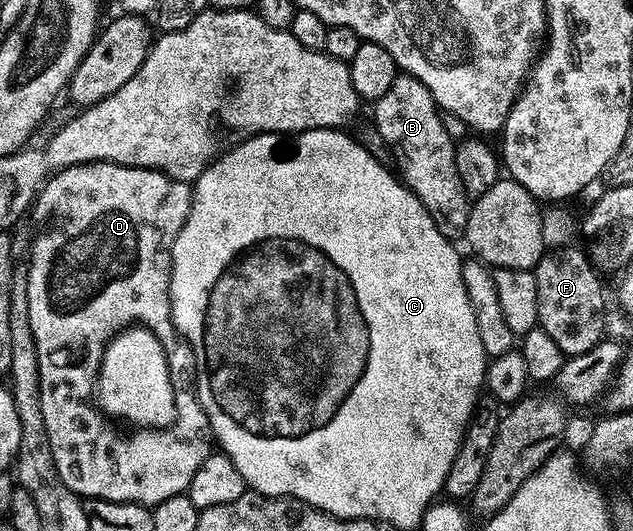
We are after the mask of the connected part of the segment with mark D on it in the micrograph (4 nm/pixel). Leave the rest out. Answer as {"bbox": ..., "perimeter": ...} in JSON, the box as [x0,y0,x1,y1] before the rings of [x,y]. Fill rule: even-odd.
{"bbox":[27,162,213,508],"perimeter":[[[81,162],[73,166],[67,166],[64,170],[52,173],[43,183],[43,189],[39,191],[33,203],[33,215],[40,222],[39,231],[29,246],[31,254],[31,266],[27,271],[27,295],[29,296],[29,324],[33,328],[33,340],[37,344],[37,364],[39,365],[39,379],[41,380],[41,412],[45,416],[45,432],[49,432],[49,448],[53,452],[53,464],[61,476],[61,480],[80,498],[100,498],[110,502],[136,502],[138,506],[154,508],[169,496],[186,494],[189,488],[189,480],[193,480],[193,472],[205,464],[205,460],[213,453],[213,435],[211,425],[203,411],[203,405],[199,403],[196,391],[190,390],[188,394],[179,394],[179,426],[175,430],[167,430],[167,434],[135,434],[131,442],[127,438],[115,438],[99,417],[104,411],[92,405],[92,397],[96,393],[98,379],[96,373],[99,370],[103,353],[112,345],[111,338],[118,336],[122,330],[130,326],[144,326],[146,333],[152,334],[168,348],[171,348],[171,370],[175,370],[175,386],[193,386],[193,370],[190,365],[185,366],[182,350],[178,347],[181,339],[171,319],[171,249],[185,224],[185,220],[191,211],[192,187],[188,183],[170,178],[160,170],[146,170],[136,166],[119,166],[115,162]]]}

